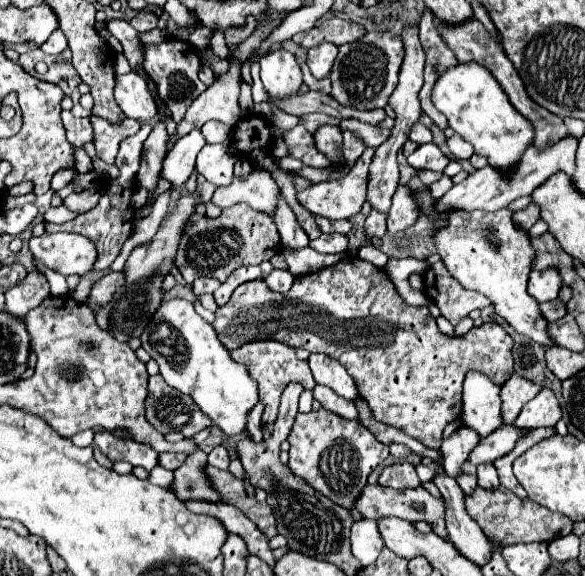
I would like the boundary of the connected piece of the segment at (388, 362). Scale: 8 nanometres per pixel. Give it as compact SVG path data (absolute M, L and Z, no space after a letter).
M355 256L319 272L297 276L291 290L285 294L269 292L263 280L241 284L231 296L231 308L219 308L215 312L213 328L227 350L235 350L241 344L255 340L277 340L291 348L329 354L351 374L377 422L395 426L433 450L439 450L441 446L443 428L461 414L461 388L467 370L479 370L499 386L513 374L513 340L499 324L489 322L469 330L465 336L449 338L439 332L429 308L405 304L381 268Z

